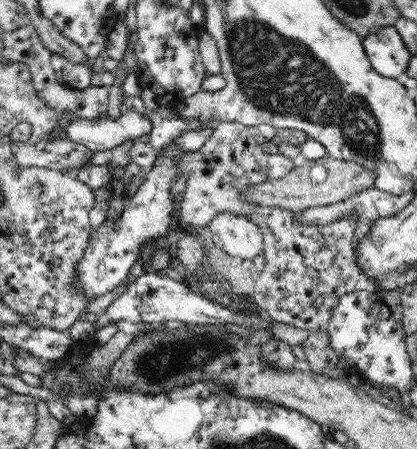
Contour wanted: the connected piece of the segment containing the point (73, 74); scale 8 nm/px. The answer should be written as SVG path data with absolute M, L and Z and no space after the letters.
M53 55L51 60L56 81L64 89L81 91L91 87L92 71L87 64L73 63L58 55Z

